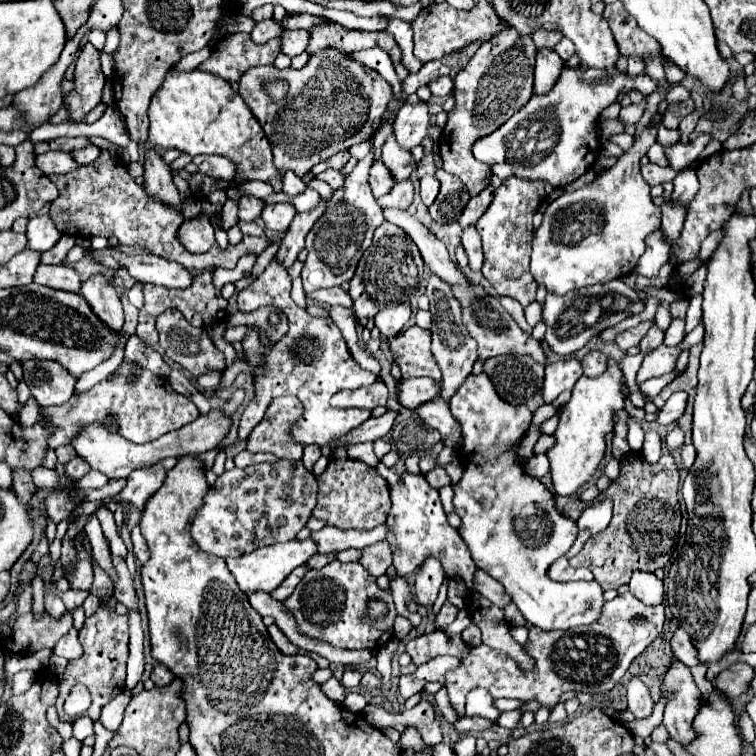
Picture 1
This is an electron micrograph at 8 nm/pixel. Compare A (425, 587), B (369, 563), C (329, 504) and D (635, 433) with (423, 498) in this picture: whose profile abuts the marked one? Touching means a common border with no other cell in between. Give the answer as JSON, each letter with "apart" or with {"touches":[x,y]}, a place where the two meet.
{"A":{"touches":[438,560]},"B":{"touches":[390,550]},"C":{"touches":[388,490]},"D":"apart"}

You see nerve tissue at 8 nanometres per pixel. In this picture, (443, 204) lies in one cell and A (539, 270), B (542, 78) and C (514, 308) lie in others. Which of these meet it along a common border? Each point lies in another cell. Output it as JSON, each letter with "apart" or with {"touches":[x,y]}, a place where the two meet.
{"A":"apart","B":"apart","C":"apart"}

